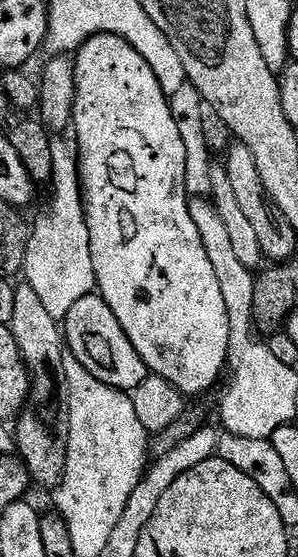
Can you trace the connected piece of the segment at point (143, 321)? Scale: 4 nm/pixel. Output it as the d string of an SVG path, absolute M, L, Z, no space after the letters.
M103 33L90 38L75 53L77 77L75 78L75 110L73 111L72 131L77 131L75 151L81 165L81 191L85 194L85 216L87 230L91 234L91 258L95 266L97 279L96 291L111 306L111 314L119 318L119 326L131 338L131 346L139 354L152 375L171 382L182 396L192 398L205 392L227 368L229 358L229 339L231 326L227 322L227 305L223 302L223 293L219 290L219 278L215 278L215 269L211 267L211 258L207 258L207 250L203 250L203 238L199 238L195 222L189 213L191 197L187 186L187 149L183 146L183 138L179 138L179 126L175 126L175 118L171 114L169 97L160 88L159 80L151 66L143 60L142 54L135 50L123 37Z

